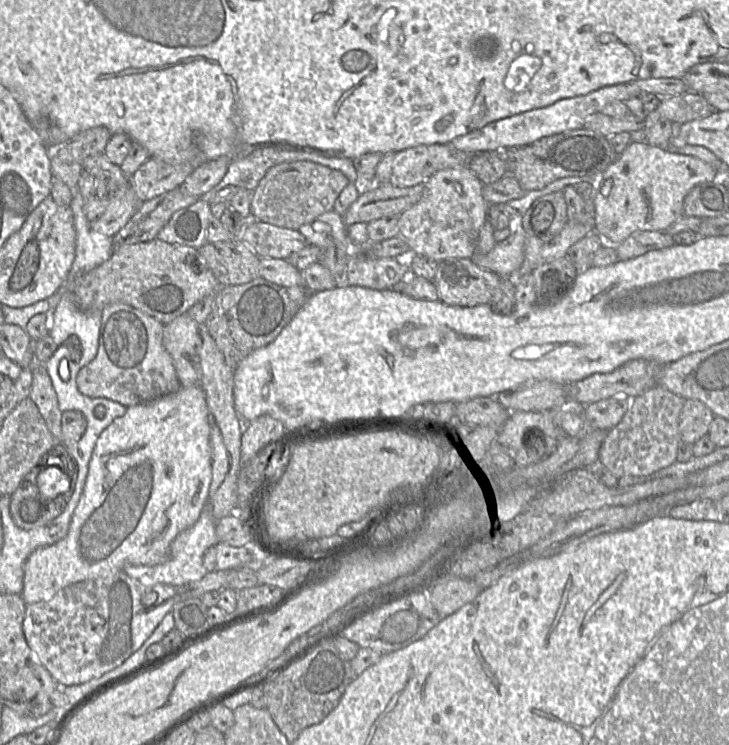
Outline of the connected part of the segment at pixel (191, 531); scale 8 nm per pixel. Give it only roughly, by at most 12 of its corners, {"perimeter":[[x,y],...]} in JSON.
{"perimeter":[[206,502],[176,536],[163,563],[126,565],[145,585],[182,586],[203,578],[205,551],[218,543]]}

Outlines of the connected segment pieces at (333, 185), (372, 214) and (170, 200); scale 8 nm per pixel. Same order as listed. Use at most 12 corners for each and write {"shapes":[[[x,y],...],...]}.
{"shapes":[[[307,160],[270,168],[254,219],[298,230],[332,211],[349,180]],[[379,184],[343,216],[349,226],[398,217],[421,199],[424,184]],[[177,187],[141,203],[113,237],[113,251],[155,239],[198,199]]]}

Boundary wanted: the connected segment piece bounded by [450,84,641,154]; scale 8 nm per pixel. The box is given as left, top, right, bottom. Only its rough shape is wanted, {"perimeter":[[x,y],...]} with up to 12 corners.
{"perimeter":[[632,84],[562,99],[456,137],[468,154],[529,145],[583,128],[612,101],[641,93]]}

